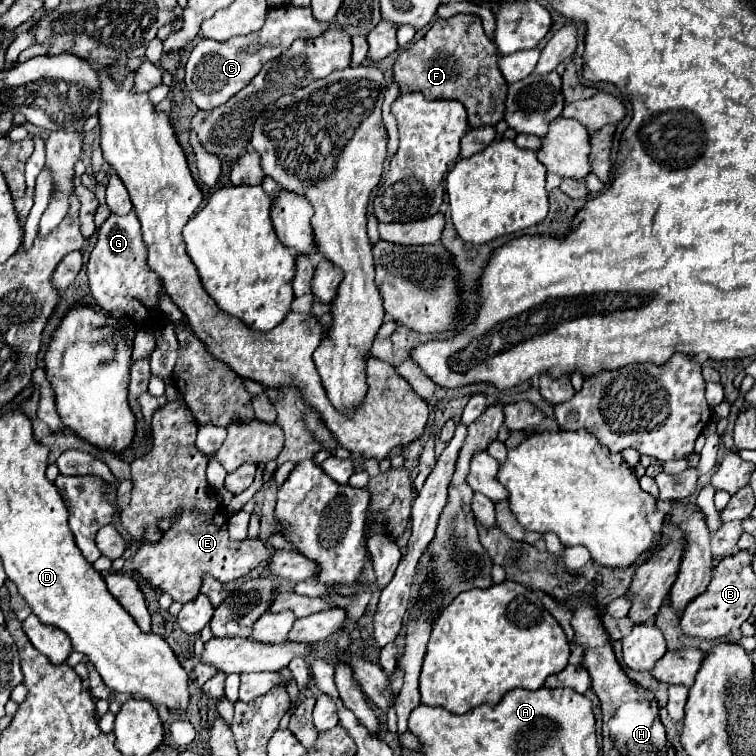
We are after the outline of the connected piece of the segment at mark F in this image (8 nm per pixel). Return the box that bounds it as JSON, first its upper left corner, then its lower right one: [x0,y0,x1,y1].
[393,14,507,128]

